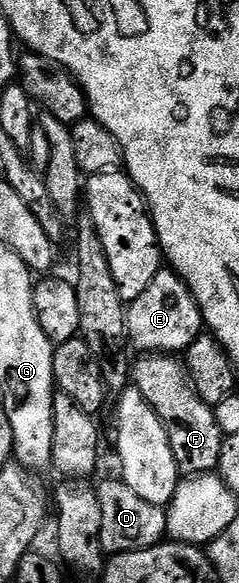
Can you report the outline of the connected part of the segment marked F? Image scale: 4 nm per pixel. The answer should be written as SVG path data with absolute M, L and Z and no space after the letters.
M145 353L131 363L131 383L143 393L147 405L167 429L167 441L175 455L175 465L182 476L207 475L216 472L221 452L222 433L215 421L213 408L193 391L184 366L169 353Z

